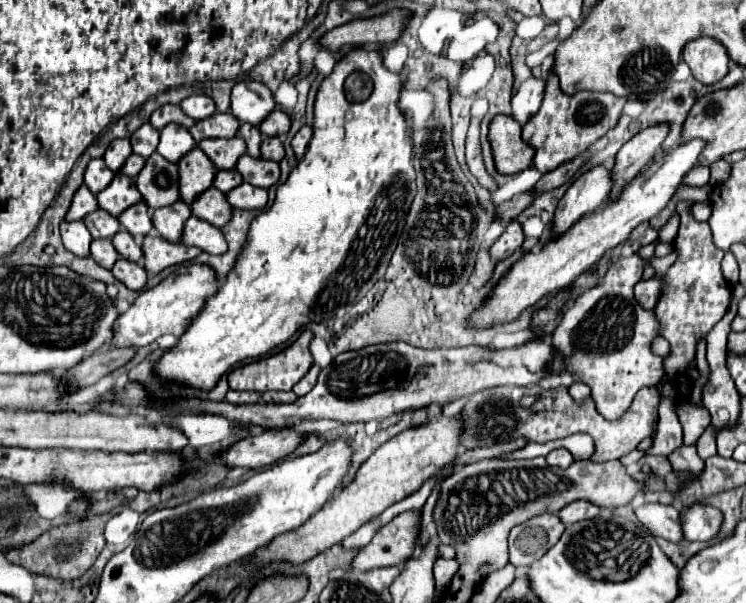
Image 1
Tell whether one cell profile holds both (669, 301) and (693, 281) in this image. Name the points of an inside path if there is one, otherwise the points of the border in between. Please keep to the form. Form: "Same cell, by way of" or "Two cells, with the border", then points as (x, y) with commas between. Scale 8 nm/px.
Same cell, by way of (673, 282)

